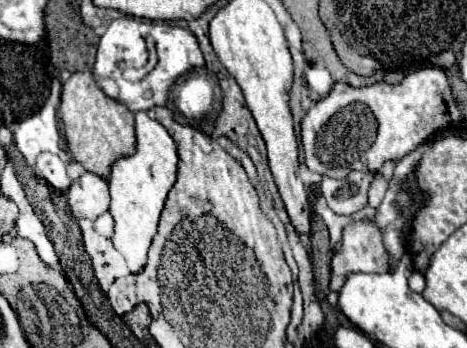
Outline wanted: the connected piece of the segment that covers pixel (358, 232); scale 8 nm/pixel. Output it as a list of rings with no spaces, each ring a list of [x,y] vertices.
[[[351,223],[343,231],[343,247],[331,259],[329,289],[339,291],[347,273],[383,273],[387,271],[387,253],[383,249],[381,231],[369,223]]]

